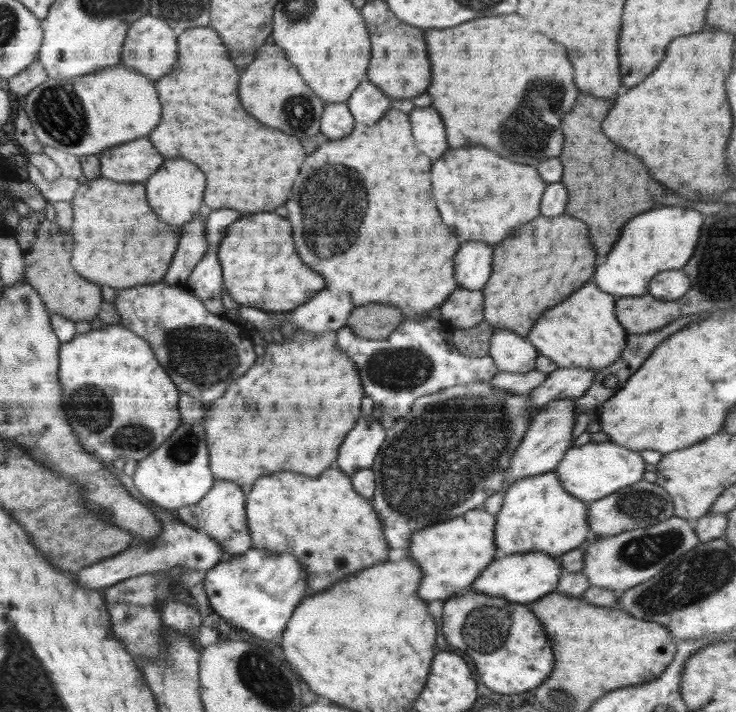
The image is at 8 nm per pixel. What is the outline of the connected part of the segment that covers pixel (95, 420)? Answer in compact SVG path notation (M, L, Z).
M122 324L105 325L97 330L92 329L88 333L77 334L74 339L63 343L59 352L59 378L60 386L64 390L64 412L68 416L68 424L72 424L72 432L76 432L76 438L80 440L80 444L84 446L86 452L105 463L120 464L127 459L138 462L146 458L146 456L162 445L181 423L181 416L178 414L180 392L178 392L176 385L168 378L168 374L162 370L162 366L156 362L156 356L152 352L152 348L148 346L148 341Z

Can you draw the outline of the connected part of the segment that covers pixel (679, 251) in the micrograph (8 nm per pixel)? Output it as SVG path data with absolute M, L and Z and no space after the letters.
M664 206L634 216L628 224L625 224L622 234L614 243L612 252L606 256L604 264L596 268L594 272L596 286L616 296L648 295L648 284L656 274L662 270L686 266L700 238L704 218L704 215L692 208L676 208L676 206Z

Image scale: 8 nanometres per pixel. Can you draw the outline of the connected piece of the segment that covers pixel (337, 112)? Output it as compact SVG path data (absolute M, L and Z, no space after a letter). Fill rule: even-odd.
M336 102L335 104L326 104L319 131L330 141L338 140L348 136L355 124L355 119L350 113L347 102Z

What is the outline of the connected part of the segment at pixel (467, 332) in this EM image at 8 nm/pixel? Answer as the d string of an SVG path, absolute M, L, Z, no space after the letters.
M484 320L469 329L454 329L452 340L460 353L469 357L482 357L489 354L493 331L492 325Z

